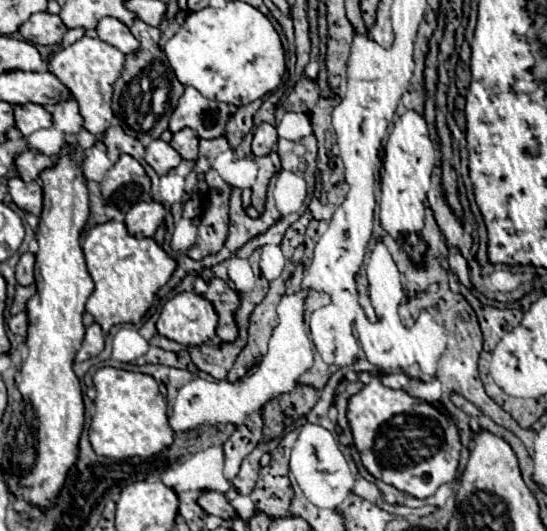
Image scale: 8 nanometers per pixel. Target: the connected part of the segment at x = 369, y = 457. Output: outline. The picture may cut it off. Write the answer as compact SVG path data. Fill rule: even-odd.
M373 376L369 384L365 384L357 394L349 398L349 408L347 408L347 418L349 426L355 438L355 448L361 454L363 466L381 480L395 486L397 490L411 494L415 498L429 498L437 492L437 488L445 482L451 482L455 478L455 470L459 464L459 450L461 450L461 440L459 440L459 430L453 424L451 416L441 414L435 406L429 402L415 398L407 394L405 390L393 390L383 386L379 376Z

